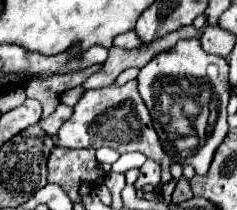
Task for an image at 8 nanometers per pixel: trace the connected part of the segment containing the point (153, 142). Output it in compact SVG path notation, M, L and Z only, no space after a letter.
M130 80L122 86L116 82L106 88L86 90L78 104L74 106L72 118L68 118L60 132L58 132L58 144L66 148L114 148L116 152L144 152L148 158L154 158L162 162L162 182L172 180L170 174L170 158L164 154L160 140L152 128L150 112L144 104L144 100L138 94L138 80Z

